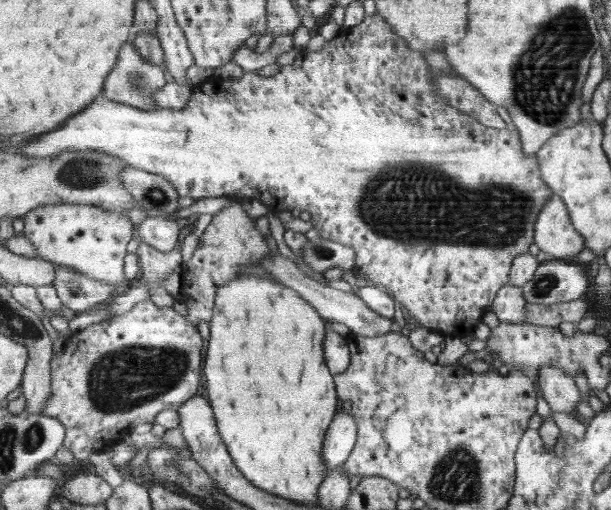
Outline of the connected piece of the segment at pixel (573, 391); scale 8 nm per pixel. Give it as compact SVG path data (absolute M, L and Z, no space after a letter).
M543 365L538 376L542 394L553 413L569 413L581 400L573 375L557 365Z

